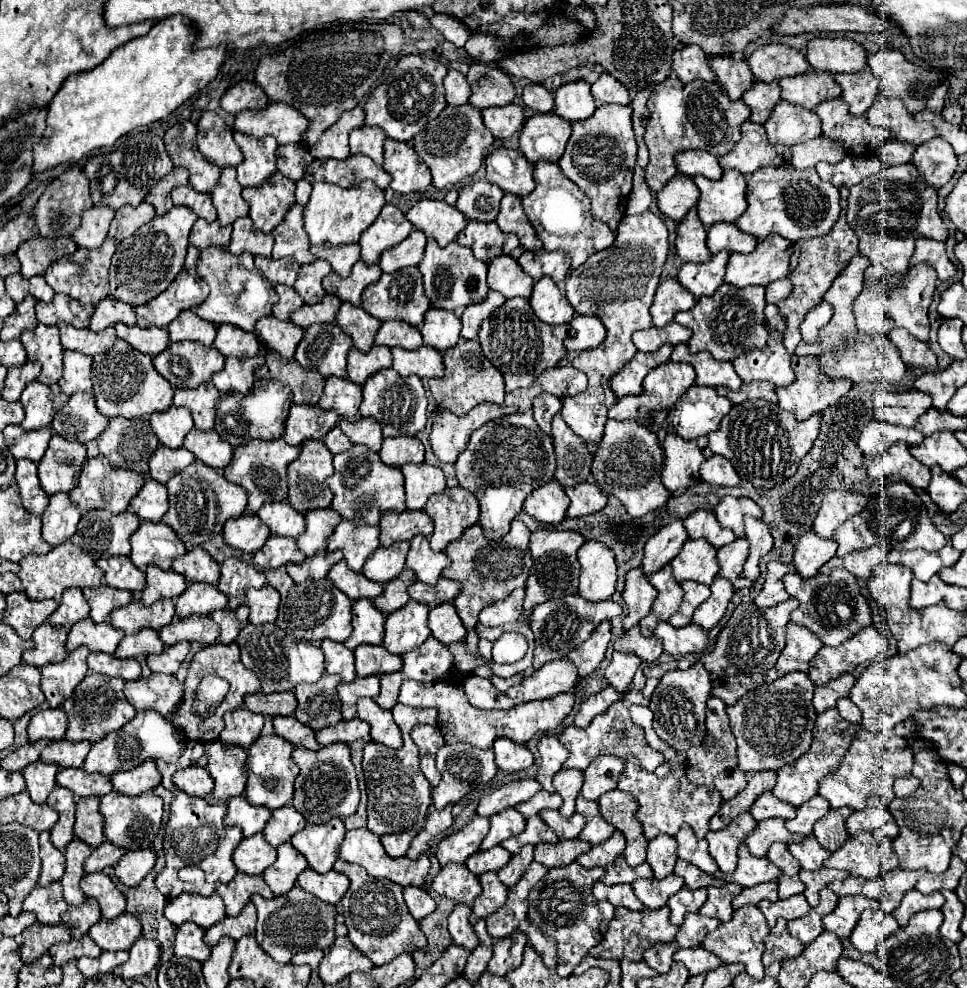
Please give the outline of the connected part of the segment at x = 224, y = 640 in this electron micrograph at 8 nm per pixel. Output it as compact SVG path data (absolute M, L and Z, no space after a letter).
M239 606L237 610L227 610L227 608L225 610L215 610L211 614L211 618L219 626L219 642L221 644L231 644L237 638L239 630L245 624L249 624L247 616L249 616L249 608L247 606Z

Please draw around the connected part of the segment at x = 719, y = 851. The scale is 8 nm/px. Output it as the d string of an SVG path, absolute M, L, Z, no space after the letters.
M749 812L739 814L735 820L731 820L729 826L717 832L707 832L705 840L709 842L709 854L717 862L719 870L733 872L737 866L737 846L745 842L745 836L753 832L757 822Z

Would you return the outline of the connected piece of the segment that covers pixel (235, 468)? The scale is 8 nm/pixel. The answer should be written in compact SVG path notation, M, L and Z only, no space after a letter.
M277 438L273 442L253 440L247 446L237 446L233 450L233 460L225 468L225 478L247 490L249 508L257 512L265 502L287 500L287 466L297 456L299 456L299 448L287 444L283 438Z

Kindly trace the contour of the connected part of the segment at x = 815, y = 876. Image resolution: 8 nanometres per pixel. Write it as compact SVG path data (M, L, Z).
M821 868L819 872L801 870L799 874L801 874L801 882L805 884L803 896L807 898L807 902L809 902L811 906L817 906L817 904L819 904L819 890L825 888L829 882L849 878L849 874L847 874L845 870L831 870L831 868Z

